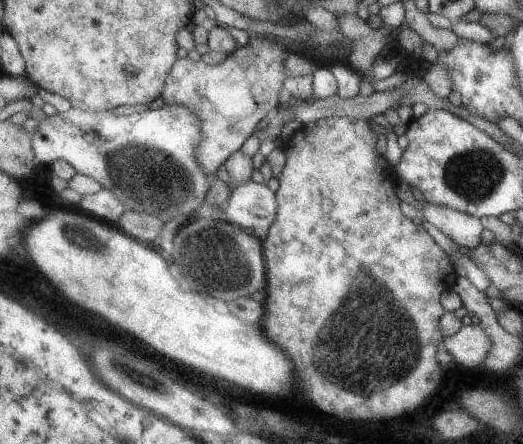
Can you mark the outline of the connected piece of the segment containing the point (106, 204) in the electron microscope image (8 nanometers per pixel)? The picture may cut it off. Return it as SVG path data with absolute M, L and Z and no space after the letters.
M102 189L99 193L86 195L81 202L81 207L96 216L104 218L106 222L119 224L120 217L129 209L118 200L118 196L110 189Z

